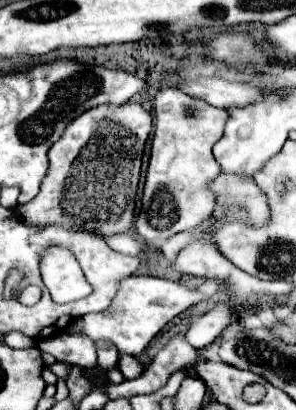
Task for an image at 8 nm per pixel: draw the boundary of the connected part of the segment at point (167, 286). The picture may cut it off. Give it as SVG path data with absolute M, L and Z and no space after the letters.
M132 276L126 278L120 284L120 290L112 302L112 306L102 314L88 314L84 318L78 318L72 324L72 330L78 330L82 336L88 336L92 340L110 340L116 344L120 354L140 356L152 338L180 312L190 308L192 304L200 302L202 294L196 290L190 290L178 282L154 278L154 276Z

